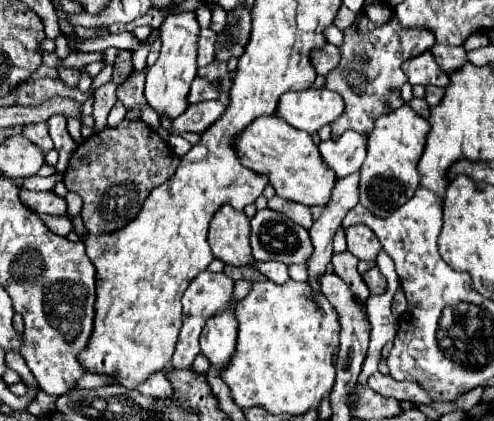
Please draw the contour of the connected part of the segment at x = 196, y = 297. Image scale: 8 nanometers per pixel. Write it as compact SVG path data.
M203 271L189 283L183 295L183 327L179 333L173 361L171 361L173 369L187 369L193 363L195 355L199 353L199 335L201 335L205 321L209 319L209 315L227 309L227 303L231 301L231 293L233 293L233 279L229 279L225 273Z

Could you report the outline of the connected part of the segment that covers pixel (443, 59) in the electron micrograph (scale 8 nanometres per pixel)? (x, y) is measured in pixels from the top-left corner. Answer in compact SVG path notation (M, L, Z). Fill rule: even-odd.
M435 43L431 49L431 55L435 57L435 61L439 63L439 67L447 73L463 67L467 63L467 57L465 57L465 49L459 47L459 49L447 49L447 45L439 45Z

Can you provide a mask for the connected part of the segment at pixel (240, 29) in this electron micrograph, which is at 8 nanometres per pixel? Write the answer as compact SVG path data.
M245 3L227 11L227 25L217 33L219 49L215 53L215 61L227 63L231 57L241 57L247 47L251 33L251 7Z

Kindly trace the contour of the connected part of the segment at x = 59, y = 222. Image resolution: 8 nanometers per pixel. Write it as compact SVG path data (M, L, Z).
M40 214L39 219L41 219L53 233L60 236L66 236L73 231L73 225L71 225L71 221L69 221L69 218L66 216L58 217L48 214Z

